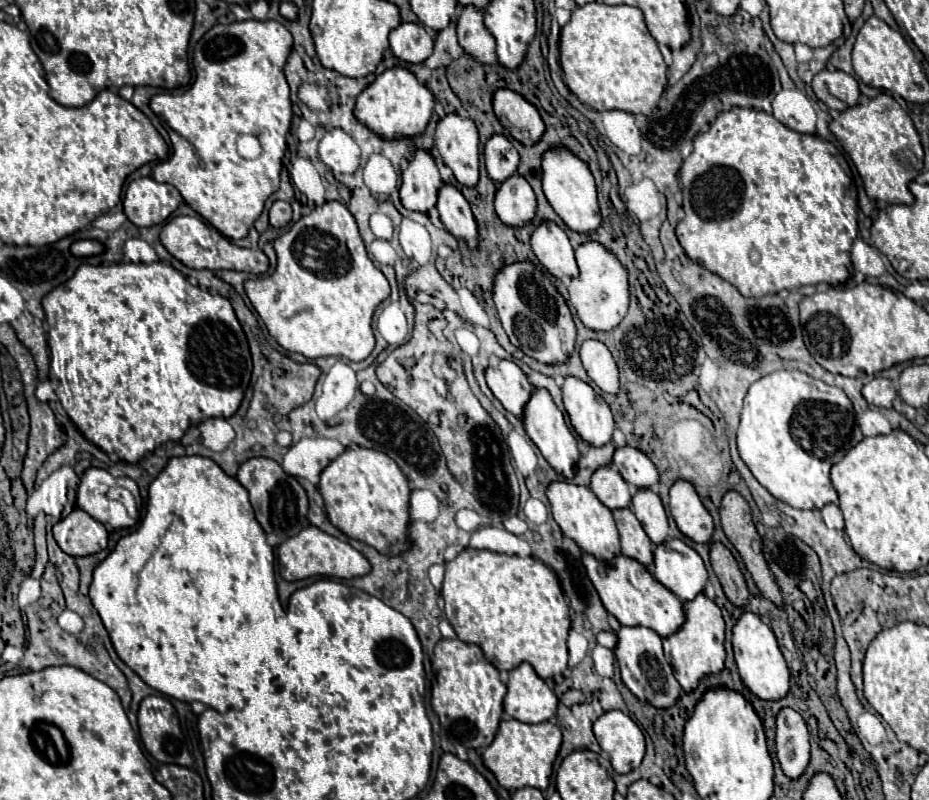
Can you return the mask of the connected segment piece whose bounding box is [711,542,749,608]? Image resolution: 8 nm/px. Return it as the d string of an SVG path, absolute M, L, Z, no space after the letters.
M719 542L713 544L713 548L711 548L711 566L723 586L727 600L737 608L745 608L747 600L749 600L749 592L747 592L743 574L739 570L733 554Z

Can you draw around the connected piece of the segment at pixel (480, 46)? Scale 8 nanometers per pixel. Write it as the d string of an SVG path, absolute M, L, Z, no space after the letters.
M473 6L463 8L459 26L457 26L459 46L465 54L475 58L479 64L495 64L495 38L489 34L489 30L483 24L483 12L475 10Z

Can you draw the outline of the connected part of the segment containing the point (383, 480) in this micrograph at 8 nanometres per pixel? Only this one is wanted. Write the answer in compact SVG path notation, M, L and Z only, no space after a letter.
M353 446L331 462L319 482L319 492L325 500L325 510L333 526L349 538L361 540L381 554L399 554L409 548L409 484L399 466L383 452Z

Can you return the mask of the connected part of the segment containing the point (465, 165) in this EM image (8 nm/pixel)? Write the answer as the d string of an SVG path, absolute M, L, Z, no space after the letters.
M447 114L437 124L435 148L463 186L479 182L479 134L469 118Z

